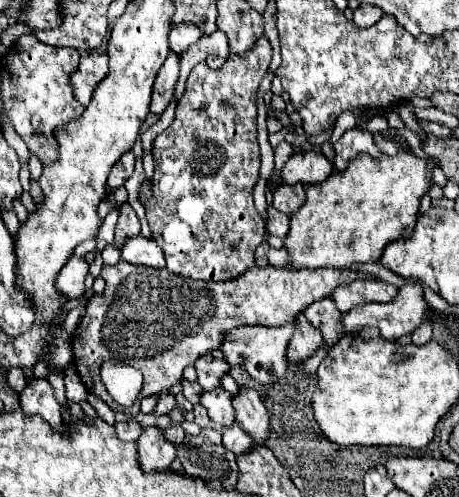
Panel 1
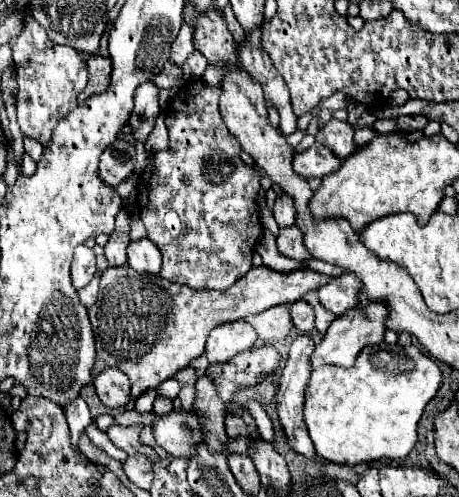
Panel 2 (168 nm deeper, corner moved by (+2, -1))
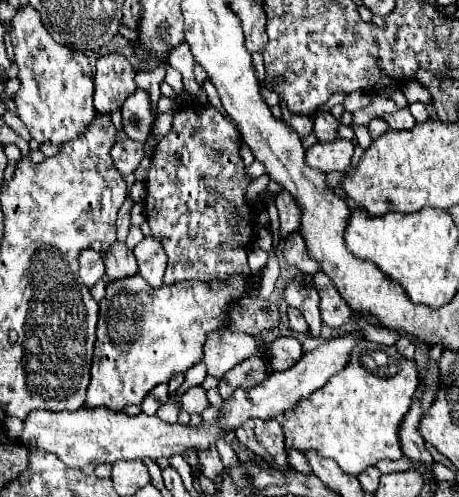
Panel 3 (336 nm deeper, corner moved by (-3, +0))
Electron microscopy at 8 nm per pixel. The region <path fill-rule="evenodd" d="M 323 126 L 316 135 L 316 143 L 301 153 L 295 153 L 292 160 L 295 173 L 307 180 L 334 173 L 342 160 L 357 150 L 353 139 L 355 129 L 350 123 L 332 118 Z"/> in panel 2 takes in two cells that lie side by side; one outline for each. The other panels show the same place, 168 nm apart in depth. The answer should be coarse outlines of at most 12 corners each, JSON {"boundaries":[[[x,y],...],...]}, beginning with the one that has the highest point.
{"boundaries":[[[332,118],[319,129],[315,141],[339,160],[357,150],[355,129]],[[318,142],[292,160],[307,180],[330,175],[342,160]]]}

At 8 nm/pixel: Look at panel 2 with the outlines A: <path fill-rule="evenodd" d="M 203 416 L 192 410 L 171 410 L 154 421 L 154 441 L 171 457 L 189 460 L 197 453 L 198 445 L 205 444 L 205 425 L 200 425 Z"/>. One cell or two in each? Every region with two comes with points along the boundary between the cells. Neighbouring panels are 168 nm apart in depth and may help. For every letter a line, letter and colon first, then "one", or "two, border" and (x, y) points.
A: one

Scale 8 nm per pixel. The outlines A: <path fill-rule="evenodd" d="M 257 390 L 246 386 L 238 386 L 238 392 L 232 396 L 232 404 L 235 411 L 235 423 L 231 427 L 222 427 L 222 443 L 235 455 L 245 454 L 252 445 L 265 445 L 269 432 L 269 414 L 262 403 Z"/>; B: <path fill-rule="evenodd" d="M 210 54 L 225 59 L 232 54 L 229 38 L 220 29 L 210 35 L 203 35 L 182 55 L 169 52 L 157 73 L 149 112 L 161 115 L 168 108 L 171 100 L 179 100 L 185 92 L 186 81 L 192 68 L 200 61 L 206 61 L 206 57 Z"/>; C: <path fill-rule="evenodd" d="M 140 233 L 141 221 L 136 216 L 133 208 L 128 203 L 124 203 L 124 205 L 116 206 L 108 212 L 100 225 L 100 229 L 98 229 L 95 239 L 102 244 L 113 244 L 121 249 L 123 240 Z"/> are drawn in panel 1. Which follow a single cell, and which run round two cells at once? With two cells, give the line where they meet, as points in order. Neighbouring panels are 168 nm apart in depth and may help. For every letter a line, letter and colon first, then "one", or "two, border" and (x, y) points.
A: two, border (236, 422), (251, 436), (253, 444)
B: two, border (179, 55), (179, 70), (173, 91), (174, 98)
C: two, border (121, 206), (114, 225), (113, 244)

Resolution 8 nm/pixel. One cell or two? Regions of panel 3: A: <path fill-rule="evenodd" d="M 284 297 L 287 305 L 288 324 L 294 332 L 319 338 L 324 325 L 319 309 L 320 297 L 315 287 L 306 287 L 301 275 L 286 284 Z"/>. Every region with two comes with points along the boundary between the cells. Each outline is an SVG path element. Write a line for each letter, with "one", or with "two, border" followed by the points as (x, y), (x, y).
A: two, border (289, 307), (292, 305), (301, 312), (308, 326), (308, 332)

